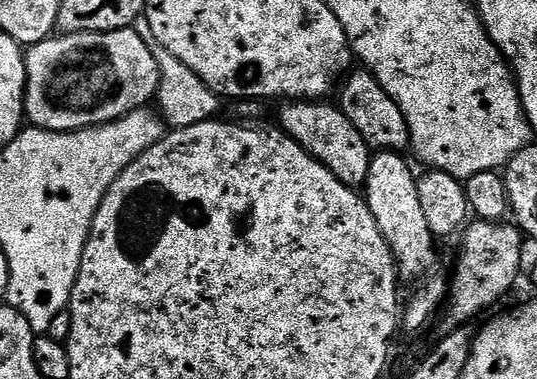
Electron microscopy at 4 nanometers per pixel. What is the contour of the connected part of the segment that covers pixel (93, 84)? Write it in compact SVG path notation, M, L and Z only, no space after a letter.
M134 29L110 30L109 32L56 33L41 40L26 51L27 83L23 108L25 118L32 127L40 130L84 130L87 126L100 126L117 120L130 110L141 110L159 92L159 60L148 39L134 34Z

